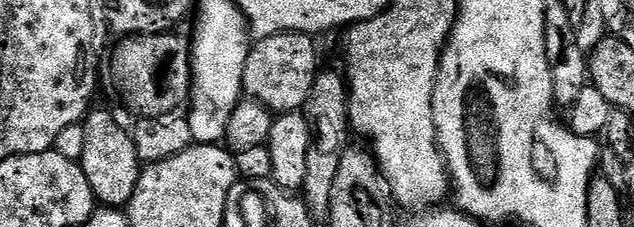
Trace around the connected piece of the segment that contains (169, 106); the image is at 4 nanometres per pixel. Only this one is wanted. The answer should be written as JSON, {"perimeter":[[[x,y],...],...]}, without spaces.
{"perimeter":[[[178,34],[126,36],[113,52],[113,80],[134,117],[150,120],[178,111],[191,92],[191,44]]]}

